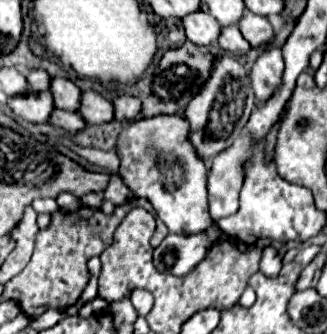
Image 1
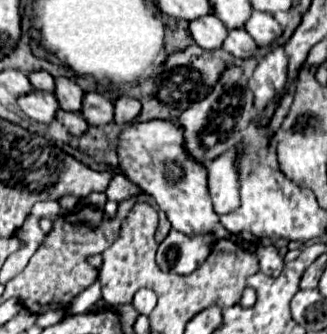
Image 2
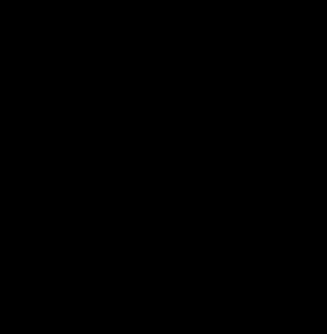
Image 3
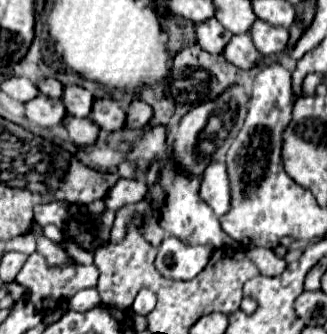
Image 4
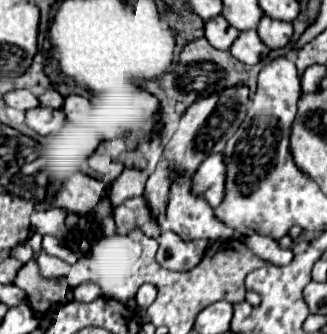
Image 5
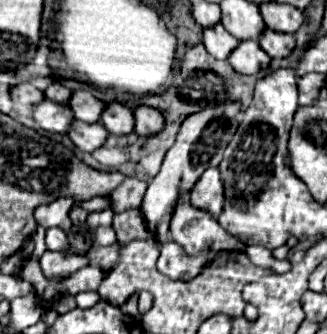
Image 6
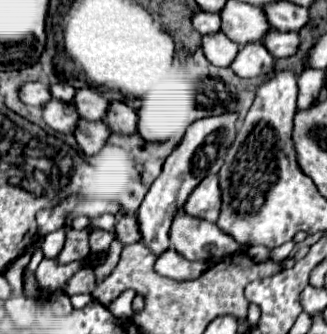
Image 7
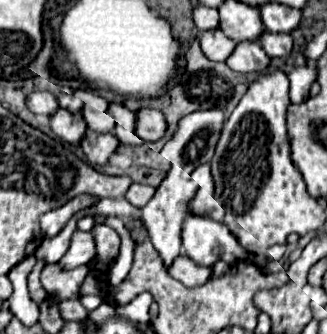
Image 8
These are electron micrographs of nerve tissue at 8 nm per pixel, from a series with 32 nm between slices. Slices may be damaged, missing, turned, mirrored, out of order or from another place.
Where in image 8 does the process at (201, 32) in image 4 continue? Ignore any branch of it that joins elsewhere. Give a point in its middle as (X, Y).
(215, 45)

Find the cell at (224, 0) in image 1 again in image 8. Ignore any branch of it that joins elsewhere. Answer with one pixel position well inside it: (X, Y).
(239, 22)

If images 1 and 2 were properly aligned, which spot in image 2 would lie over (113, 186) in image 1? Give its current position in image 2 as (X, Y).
(113, 183)

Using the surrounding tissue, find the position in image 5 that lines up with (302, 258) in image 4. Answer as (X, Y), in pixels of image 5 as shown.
(308, 248)

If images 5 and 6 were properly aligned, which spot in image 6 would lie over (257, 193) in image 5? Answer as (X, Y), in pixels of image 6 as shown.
(255, 203)

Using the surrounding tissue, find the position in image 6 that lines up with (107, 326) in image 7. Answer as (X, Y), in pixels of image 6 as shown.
(116, 325)

